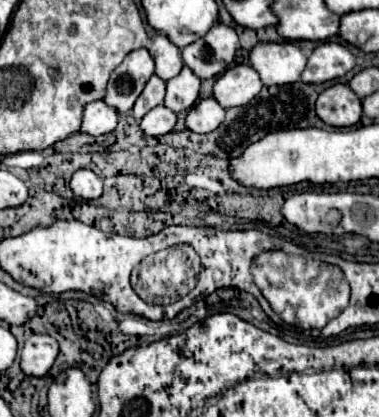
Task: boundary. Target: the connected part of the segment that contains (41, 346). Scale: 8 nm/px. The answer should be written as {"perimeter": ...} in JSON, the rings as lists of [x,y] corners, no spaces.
{"perimeter":[[[33,334],[21,350],[21,370],[27,376],[45,376],[59,354],[59,344],[47,334]]]}

